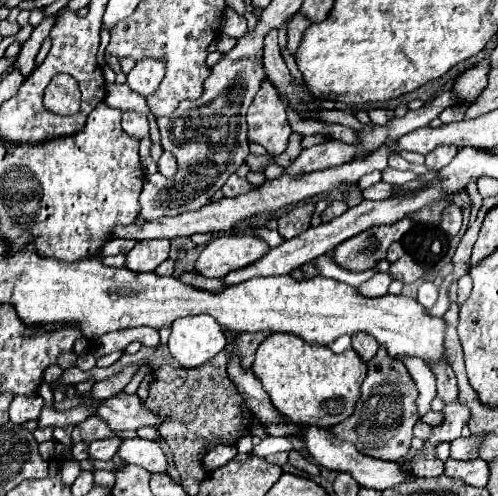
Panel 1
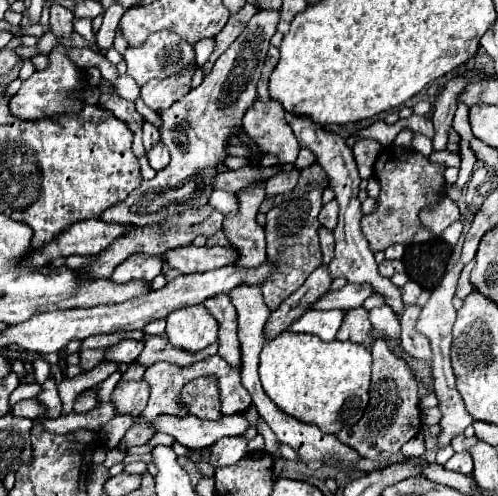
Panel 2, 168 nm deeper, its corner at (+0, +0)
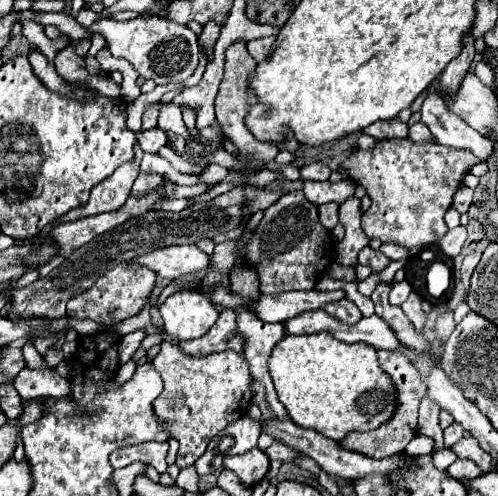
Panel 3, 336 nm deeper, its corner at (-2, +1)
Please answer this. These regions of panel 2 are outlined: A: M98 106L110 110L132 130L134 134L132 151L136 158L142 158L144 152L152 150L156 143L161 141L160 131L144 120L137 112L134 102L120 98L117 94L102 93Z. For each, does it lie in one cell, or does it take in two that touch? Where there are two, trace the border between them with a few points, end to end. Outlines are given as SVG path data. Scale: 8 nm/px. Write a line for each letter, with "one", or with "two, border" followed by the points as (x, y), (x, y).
A: two, border (144, 120), (141, 126), (144, 151)

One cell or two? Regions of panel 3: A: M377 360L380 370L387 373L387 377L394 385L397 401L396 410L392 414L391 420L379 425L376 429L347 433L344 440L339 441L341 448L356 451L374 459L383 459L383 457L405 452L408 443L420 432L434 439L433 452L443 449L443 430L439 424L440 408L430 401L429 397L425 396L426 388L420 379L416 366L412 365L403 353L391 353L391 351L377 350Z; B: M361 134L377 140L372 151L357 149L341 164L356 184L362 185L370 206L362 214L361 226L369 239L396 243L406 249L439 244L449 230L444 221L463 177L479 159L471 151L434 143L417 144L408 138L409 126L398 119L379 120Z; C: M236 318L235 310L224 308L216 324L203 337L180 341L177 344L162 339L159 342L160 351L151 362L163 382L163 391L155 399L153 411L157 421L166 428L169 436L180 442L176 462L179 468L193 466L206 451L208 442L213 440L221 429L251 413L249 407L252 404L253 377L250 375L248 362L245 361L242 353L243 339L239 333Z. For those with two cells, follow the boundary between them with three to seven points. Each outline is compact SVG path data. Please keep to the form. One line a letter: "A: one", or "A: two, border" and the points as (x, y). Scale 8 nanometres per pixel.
A: two, border (425, 396), (421, 399), (418, 406), (419, 431)
B: two, border (407, 138), (392, 137), (377, 141)
C: two, border (176, 345), (186, 354), (192, 356), (227, 349), (241, 353)

